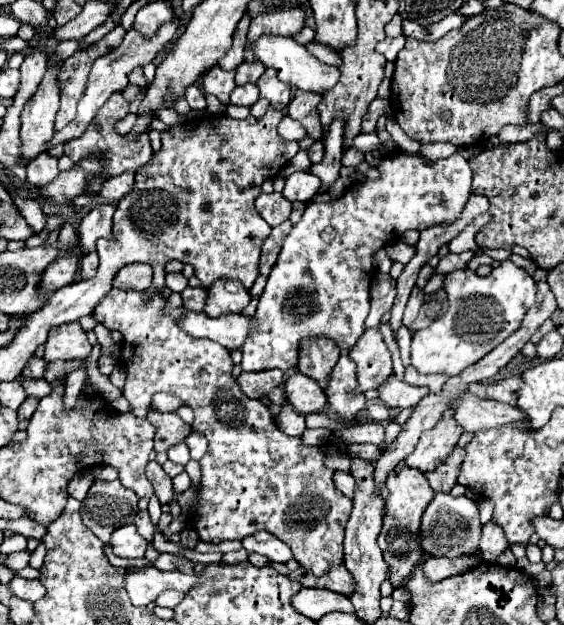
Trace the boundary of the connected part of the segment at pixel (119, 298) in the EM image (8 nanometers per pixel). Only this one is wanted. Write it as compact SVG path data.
M112 289L112 291L96 305L96 309L94 309L94 319L96 319L98 323L102 323L106 329L120 331L122 337L124 337L124 345L122 345L122 349L124 349L124 359L122 359L122 361L124 361L124 365L126 365L126 369L128 369L128 379L126 379L126 385L124 385L124 397L126 397L128 403L132 405L132 413L134 413L136 417L146 417L148 407L150 407L150 399L152 399L152 395L158 393L158 391L176 395L176 397L180 397L188 407L194 409L196 419L194 419L192 429L194 429L194 431L200 431L200 433L208 439L208 453L200 459L200 469L202 469L202 481L200 481L200 489L198 489L198 493L200 493L200 503L198 503L198 509L194 511L194 527L196 527L196 531L200 533L202 541L206 541L206 539L224 539L224 541L234 541L234 539L238 539L238 541L242 541L246 535L252 535L254 531L264 529L264 531L272 533L274 537L278 537L280 541L284 541L284 543L292 549L294 559L296 559L302 567L310 569L316 577L326 575L326 571L330 571L330 567L332 567L334 563L340 563L340 565L342 565L342 531L344 531L346 523L348 523L348 517L350 517L350 511L352 511L352 501L346 499L346 495L342 495L340 491L336 491L334 481L332 481L334 471L324 465L324 451L322 451L320 447L304 447L304 443L302 443L300 437L288 437L286 433L282 433L282 431L278 429L278 425L274 423L274 419L272 419L272 415L270 415L270 411L268 411L268 407L262 405L262 403L256 401L256 399L246 397L246 395L240 391L238 381L232 377L232 367L234 367L234 363L232 363L232 359L230 359L230 351L228 351L226 347L222 347L222 345L218 345L218 343L214 343L214 341L210 341L210 339L194 339L194 337L190 337L188 333L184 333L184 331L178 327L176 319L182 317L182 313L186 313L186 309L184 309L184 307L178 307L178 309L174 309L170 315L164 315L164 305L166 305L166 301L162 299L160 293L156 293L154 299L152 299L150 303L146 303L144 293Z

